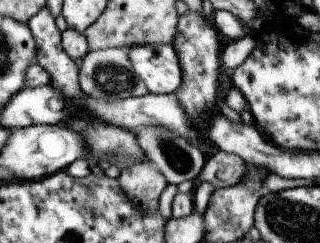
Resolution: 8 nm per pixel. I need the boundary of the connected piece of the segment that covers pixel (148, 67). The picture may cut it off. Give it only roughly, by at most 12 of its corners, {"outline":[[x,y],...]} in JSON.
{"outline":[[173,44],[129,49],[150,93],[176,94],[181,61]]}

